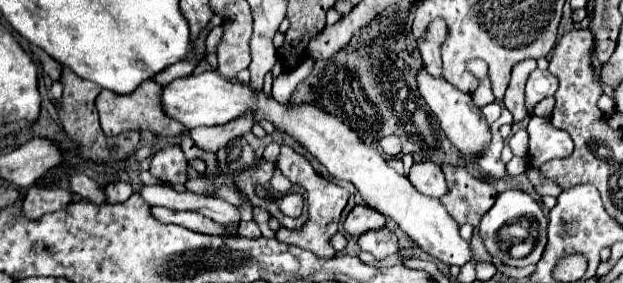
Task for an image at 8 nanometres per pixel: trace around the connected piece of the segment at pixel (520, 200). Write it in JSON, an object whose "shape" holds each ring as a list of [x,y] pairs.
{"shape":[[[505,189],[503,193],[499,193],[493,209],[489,209],[489,213],[481,219],[481,237],[485,241],[485,247],[491,255],[499,257],[505,265],[519,265],[519,267],[527,267],[527,265],[535,265],[541,259],[541,253],[545,249],[545,245],[541,243],[541,251],[533,251],[527,257],[521,259],[513,259],[509,255],[509,251],[503,251],[497,243],[497,231],[503,225],[509,225],[521,217],[533,217],[533,221],[539,221],[539,225],[547,225],[545,213],[541,209],[541,205],[527,193],[523,193],[521,189]]]}

